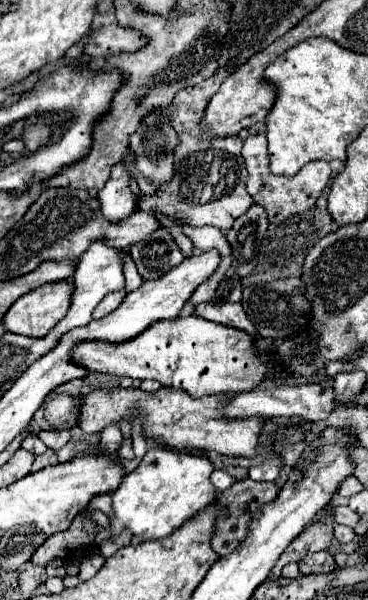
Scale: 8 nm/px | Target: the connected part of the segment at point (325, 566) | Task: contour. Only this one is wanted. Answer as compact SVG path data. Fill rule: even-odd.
M314 552L308 554L302 562L300 562L300 572L302 574L326 574L336 570L336 562L332 552Z

